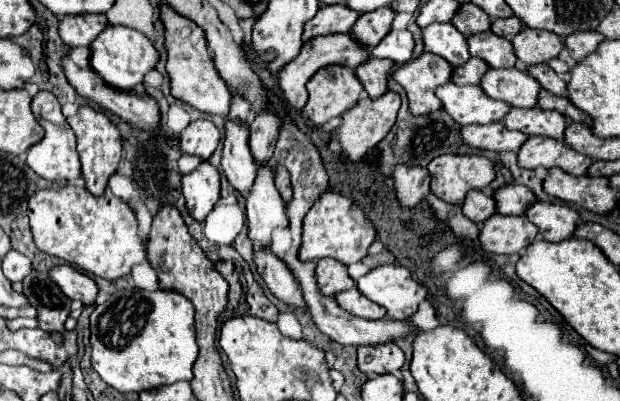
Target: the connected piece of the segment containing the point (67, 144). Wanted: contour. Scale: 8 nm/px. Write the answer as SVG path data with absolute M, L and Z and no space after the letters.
M38 92L32 100L32 112L36 116L36 120L40 122L40 126L46 130L44 138L34 144L28 150L28 166L42 178L52 180L52 182L70 182L76 180L80 176L80 160L78 160L78 152L76 152L76 136L72 132L72 128L68 126L66 118L60 112L60 104L58 98L50 92Z

